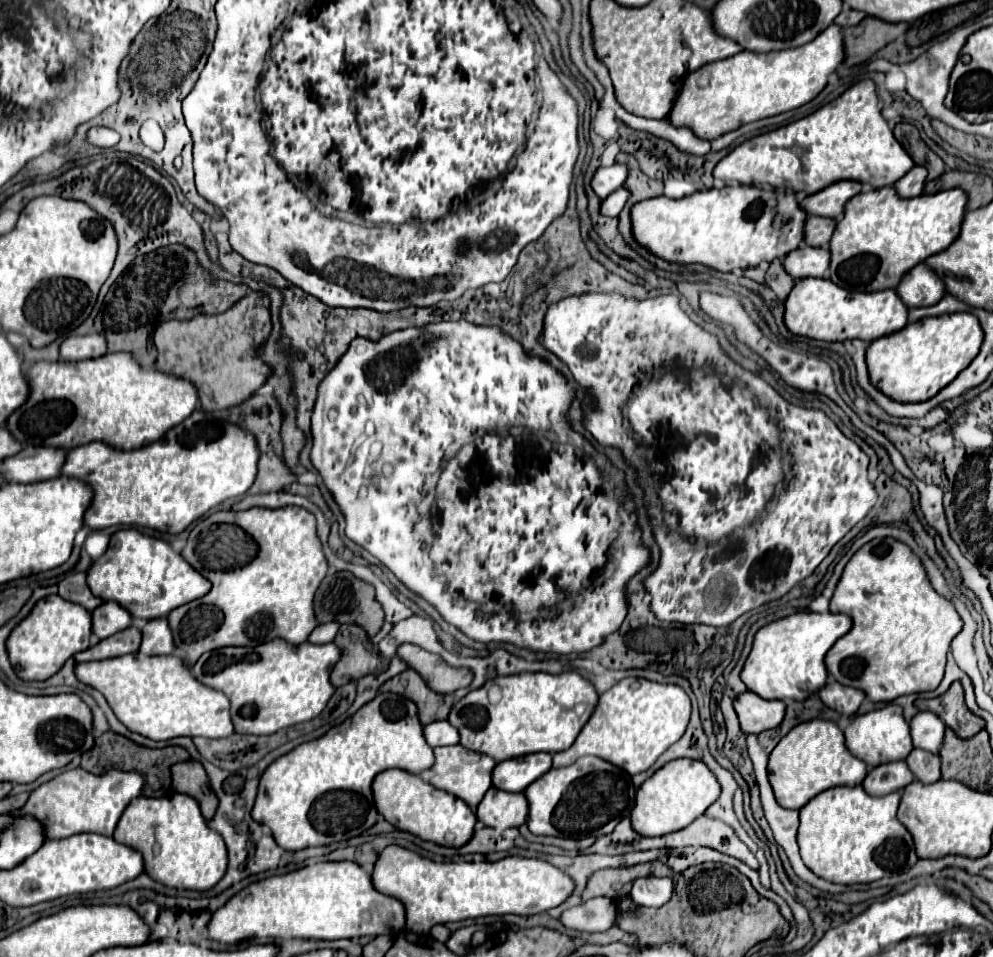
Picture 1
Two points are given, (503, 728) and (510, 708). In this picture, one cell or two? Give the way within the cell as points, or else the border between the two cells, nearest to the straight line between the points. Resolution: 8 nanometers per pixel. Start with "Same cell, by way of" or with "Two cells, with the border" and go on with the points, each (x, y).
Same cell, by way of (508, 718)

